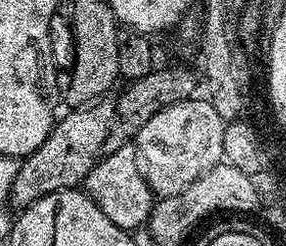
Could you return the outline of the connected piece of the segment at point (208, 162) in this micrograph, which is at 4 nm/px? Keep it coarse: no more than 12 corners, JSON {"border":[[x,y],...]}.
{"border":[[210,99],[157,110],[133,141],[156,197],[224,163]]}

